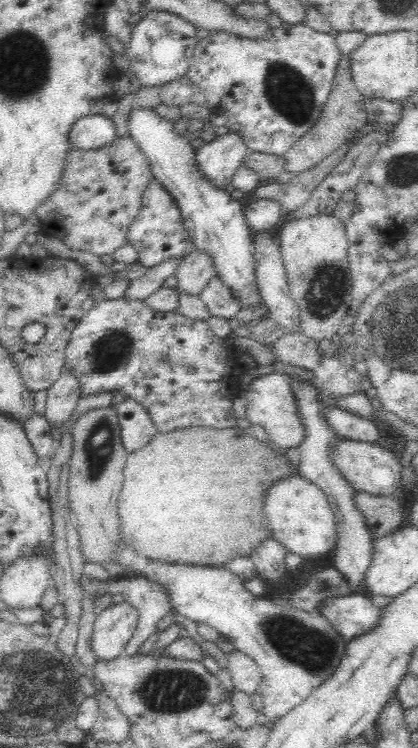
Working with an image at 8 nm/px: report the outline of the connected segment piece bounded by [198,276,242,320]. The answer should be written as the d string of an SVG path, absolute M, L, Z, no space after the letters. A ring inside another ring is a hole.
M217 276L210 279L198 296L212 316L235 320L236 313L242 308L240 300L232 296L230 289Z

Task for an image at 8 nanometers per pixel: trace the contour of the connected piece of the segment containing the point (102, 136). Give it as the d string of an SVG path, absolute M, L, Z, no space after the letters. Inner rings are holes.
M100 114L83 116L71 126L68 142L71 148L96 150L110 144L117 136L114 122Z

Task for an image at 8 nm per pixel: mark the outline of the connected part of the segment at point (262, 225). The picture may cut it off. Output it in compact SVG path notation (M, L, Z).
M260 198L247 203L243 207L243 213L253 233L275 230L286 218L282 205L270 198Z

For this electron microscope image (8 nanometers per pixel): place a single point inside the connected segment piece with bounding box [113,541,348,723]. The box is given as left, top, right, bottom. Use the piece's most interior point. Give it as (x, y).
(295, 650)

